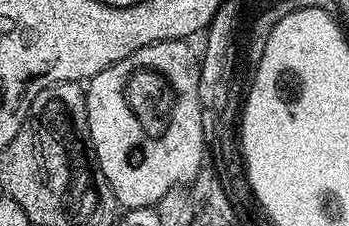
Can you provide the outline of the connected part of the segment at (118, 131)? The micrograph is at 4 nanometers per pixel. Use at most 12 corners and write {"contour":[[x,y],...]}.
{"contour":[[157,41],[91,77],[90,144],[123,210],[204,168],[200,57]]}

